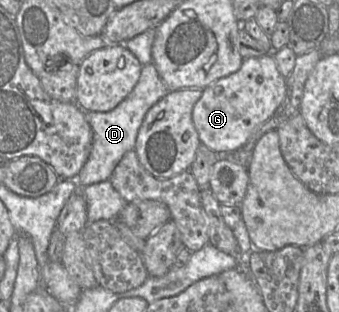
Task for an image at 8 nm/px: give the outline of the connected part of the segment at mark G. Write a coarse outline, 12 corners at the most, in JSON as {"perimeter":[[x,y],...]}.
{"perimeter":[[271,54],[202,90],[200,142],[241,149],[286,96]]}

